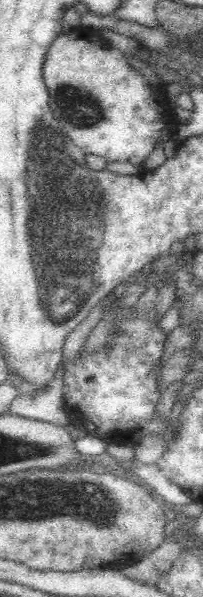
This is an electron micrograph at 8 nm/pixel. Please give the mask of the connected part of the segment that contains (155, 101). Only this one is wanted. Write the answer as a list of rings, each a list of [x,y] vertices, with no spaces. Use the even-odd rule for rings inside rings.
[[[96,30],[92,38],[76,38],[76,32],[62,34],[48,49],[44,80],[55,119],[76,147],[84,154],[92,153],[110,162],[125,162],[143,168],[146,158],[164,138],[164,133],[171,136],[180,122],[175,117],[175,108],[169,102],[164,87],[150,84],[148,78],[138,72],[126,57],[115,44],[100,38]]]

